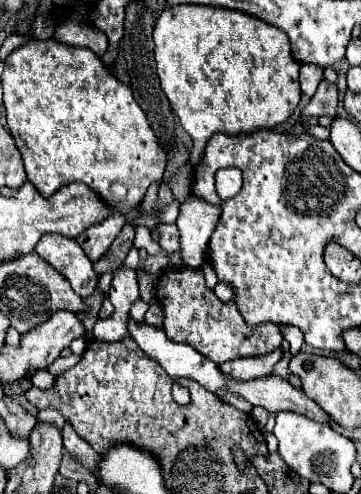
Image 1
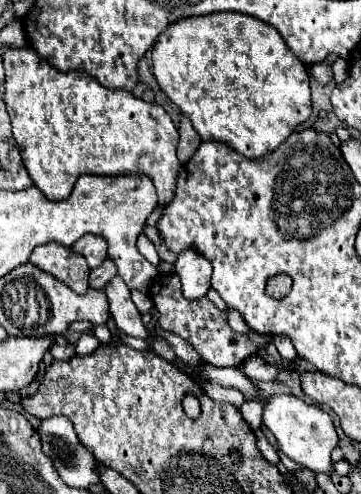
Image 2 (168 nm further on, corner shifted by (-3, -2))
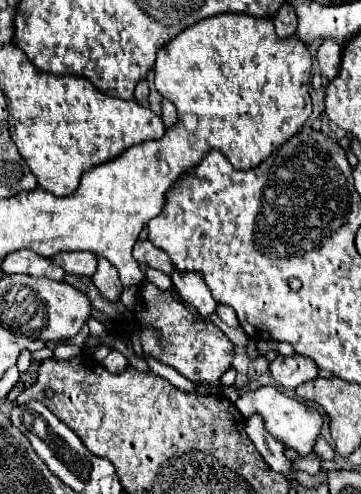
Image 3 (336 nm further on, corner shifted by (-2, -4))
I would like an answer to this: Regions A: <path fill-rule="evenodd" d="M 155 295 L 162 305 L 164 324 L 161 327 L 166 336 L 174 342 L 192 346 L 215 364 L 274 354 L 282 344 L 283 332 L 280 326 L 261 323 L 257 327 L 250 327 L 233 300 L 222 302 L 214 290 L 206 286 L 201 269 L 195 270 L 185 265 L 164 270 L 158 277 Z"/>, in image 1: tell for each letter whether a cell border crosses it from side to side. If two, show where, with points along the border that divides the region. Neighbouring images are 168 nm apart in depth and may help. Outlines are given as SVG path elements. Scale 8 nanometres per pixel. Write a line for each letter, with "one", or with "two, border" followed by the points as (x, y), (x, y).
A: one

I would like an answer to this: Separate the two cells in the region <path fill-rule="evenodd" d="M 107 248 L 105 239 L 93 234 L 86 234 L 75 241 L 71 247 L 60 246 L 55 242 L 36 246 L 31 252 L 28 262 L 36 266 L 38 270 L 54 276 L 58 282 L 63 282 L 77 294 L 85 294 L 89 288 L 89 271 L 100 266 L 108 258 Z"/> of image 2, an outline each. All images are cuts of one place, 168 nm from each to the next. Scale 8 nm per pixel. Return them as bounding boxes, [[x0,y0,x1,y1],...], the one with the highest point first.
[[70,234,108,269],[28,242,89,294]]

